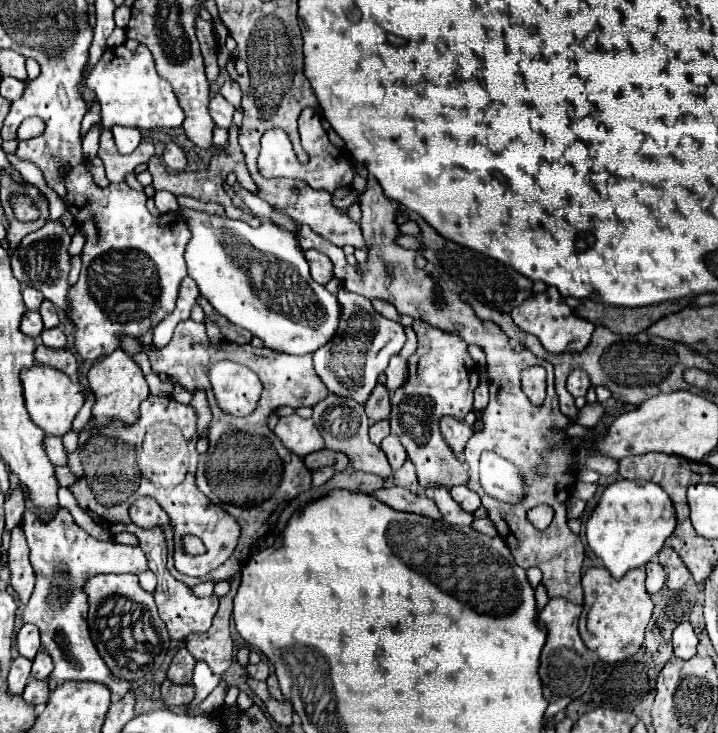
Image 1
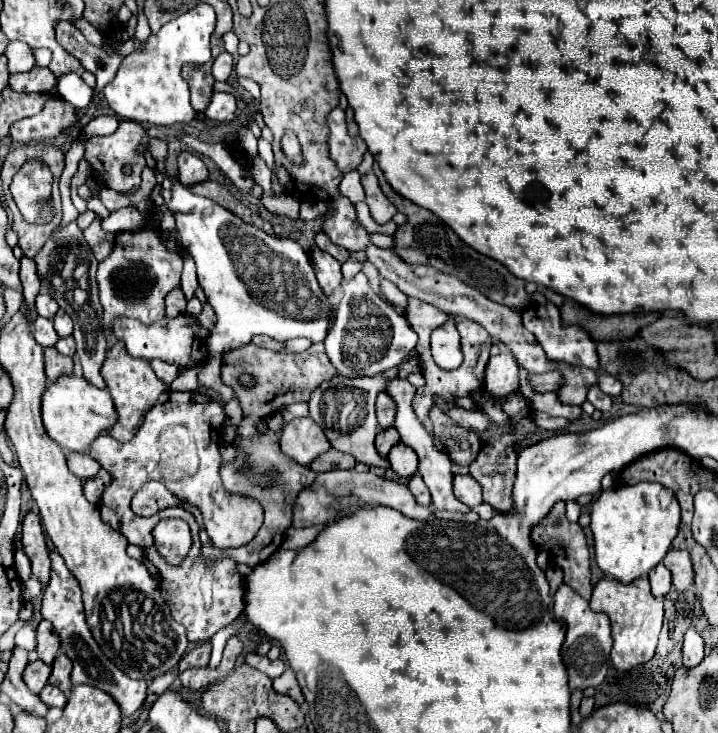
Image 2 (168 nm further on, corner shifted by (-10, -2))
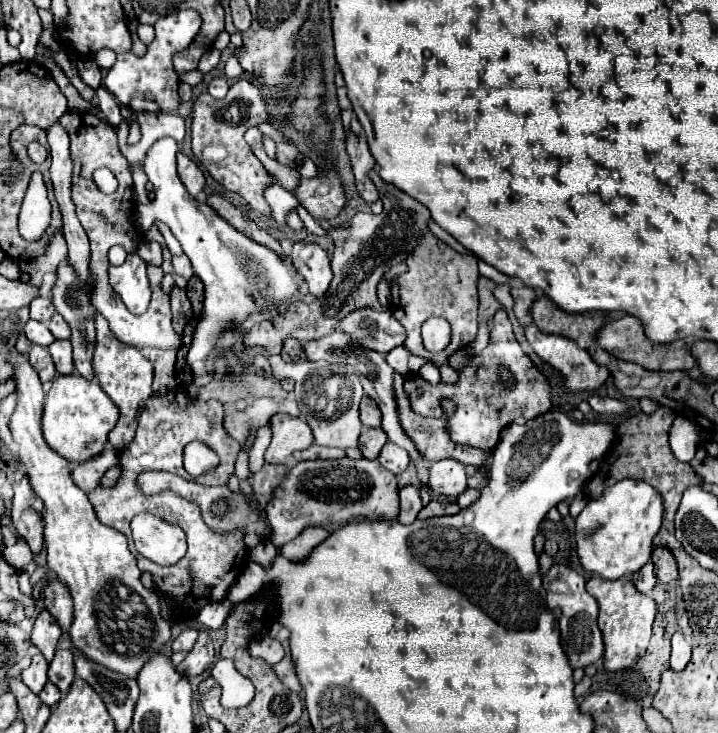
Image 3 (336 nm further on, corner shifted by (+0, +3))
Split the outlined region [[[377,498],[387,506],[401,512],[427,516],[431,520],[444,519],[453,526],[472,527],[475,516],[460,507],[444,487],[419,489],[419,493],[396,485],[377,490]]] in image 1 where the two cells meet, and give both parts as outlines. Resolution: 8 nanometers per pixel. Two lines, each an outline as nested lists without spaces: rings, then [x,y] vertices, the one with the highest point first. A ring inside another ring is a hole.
[[[387,485],[377,490],[377,498],[394,510],[427,516],[431,520],[443,519],[435,500],[428,497],[425,489],[419,489],[419,493],[415,493],[408,488]]]
[[[429,487],[425,489],[425,493],[428,497],[432,498],[432,500],[435,500],[445,522],[453,526],[472,527],[475,516],[463,510],[462,507],[453,500],[447,488]]]

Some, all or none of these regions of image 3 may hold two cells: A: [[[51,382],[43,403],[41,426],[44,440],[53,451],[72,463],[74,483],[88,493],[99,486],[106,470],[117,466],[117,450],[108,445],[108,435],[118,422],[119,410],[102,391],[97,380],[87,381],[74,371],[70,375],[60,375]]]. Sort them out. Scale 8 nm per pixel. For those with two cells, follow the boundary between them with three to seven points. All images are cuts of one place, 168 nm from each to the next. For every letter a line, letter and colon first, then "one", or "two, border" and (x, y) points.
A: two, border (108, 445), (94, 457), (72, 465)

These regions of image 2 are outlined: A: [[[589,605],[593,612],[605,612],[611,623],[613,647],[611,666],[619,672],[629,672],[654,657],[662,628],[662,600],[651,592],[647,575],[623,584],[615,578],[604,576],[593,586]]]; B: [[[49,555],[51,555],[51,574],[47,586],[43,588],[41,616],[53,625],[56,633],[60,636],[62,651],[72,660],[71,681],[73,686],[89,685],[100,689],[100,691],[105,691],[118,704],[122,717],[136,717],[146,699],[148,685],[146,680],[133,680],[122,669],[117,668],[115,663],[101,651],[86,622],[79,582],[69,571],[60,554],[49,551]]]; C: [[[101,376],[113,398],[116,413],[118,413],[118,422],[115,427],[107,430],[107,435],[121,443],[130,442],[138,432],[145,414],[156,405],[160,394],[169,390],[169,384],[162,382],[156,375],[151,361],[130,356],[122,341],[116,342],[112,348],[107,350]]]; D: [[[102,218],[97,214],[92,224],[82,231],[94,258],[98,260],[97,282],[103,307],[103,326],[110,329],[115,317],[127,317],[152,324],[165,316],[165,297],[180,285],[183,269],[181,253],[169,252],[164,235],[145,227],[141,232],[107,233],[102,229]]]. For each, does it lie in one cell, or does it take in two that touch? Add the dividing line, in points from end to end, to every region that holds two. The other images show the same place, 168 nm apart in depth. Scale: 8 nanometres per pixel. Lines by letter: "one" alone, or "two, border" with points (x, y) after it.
A: one
B: one
C: one
D: two, border (115, 233), (115, 241), (110, 252), (99, 262)

